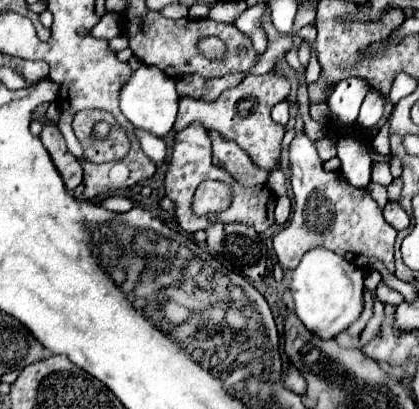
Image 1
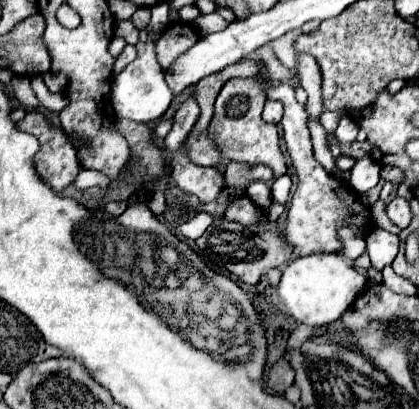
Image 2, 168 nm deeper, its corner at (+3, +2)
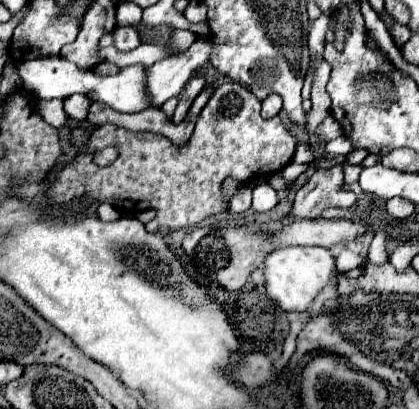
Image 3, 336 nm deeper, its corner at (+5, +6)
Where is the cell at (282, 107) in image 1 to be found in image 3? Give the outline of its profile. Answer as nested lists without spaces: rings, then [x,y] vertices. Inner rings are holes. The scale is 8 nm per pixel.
[[[270,94],[266,100],[262,100],[262,116],[272,118],[282,110],[282,98],[278,94]]]

